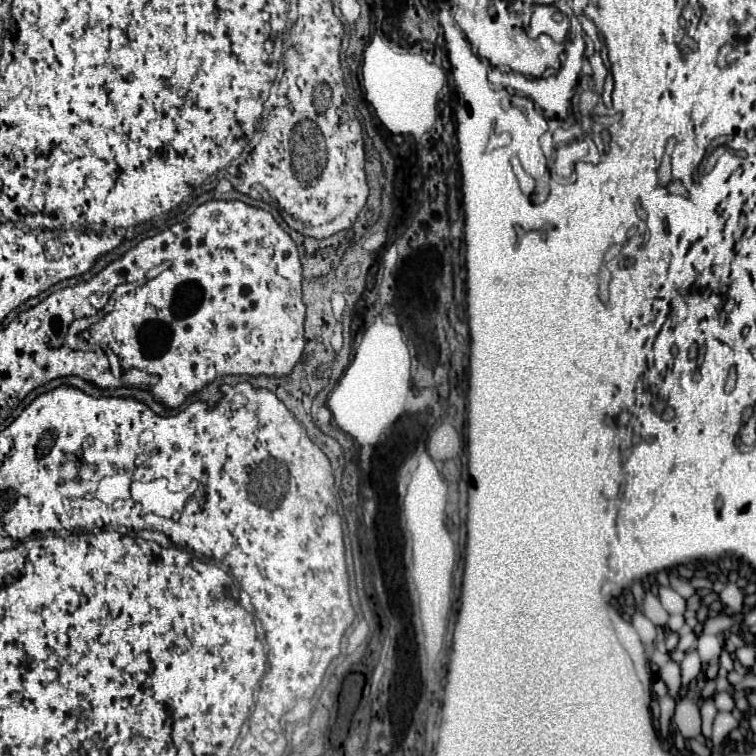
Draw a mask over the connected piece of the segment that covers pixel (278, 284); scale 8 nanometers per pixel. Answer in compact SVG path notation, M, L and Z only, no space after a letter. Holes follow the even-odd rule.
M207 201L203 205L199 205L193 215L173 227L169 227L167 231L155 235L155 237L147 237L143 241L139 241L133 249L127 251L127 283L137 285L135 291L131 293L123 293L119 295L119 299L113 305L111 313L105 313L101 321L93 323L87 331L79 333L79 339L87 341L87 343L97 343L101 347L107 347L107 341L103 339L127 339L127 321L133 321L133 339L139 339L137 343L141 343L141 347L147 347L147 355L155 355L155 363L163 363L163 377L155 383L153 393L155 399L165 403L167 407L179 407L185 397L189 393L195 393L199 389L203 389L207 383L211 383L213 379L233 373L233 375L273 375L273 377L281 377L281 375L289 375L291 369L295 367L295 363L301 361L303 355L303 321L305 321L305 305L301 301L301 261L299 261L299 253L295 247L295 241L281 229L281 225L273 219L273 215L269 211L245 205L243 201ZM169 261L171 267L165 269L161 275L153 277L153 279L145 279L145 275L161 265Z

